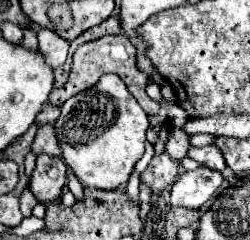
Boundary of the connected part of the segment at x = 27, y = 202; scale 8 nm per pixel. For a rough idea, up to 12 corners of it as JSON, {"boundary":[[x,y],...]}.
{"boundary":[[30,190],[22,192],[20,210],[24,216],[32,216],[36,202]]}

